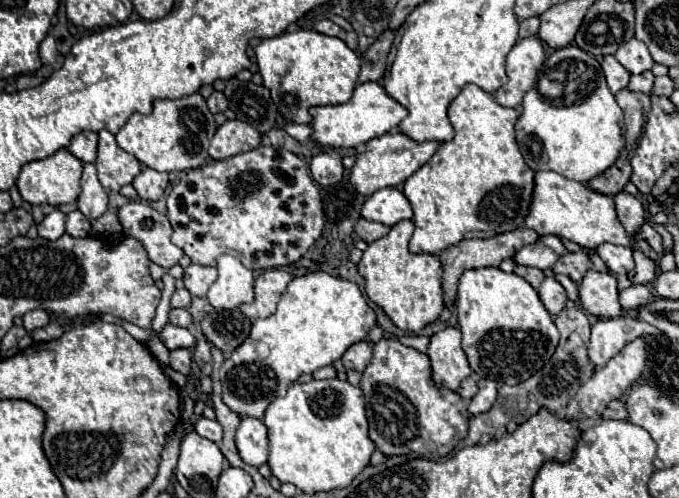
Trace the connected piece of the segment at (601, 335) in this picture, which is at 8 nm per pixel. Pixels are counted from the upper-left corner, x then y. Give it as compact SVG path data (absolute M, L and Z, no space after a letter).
M619 316L611 320L597 320L591 328L591 340L589 340L589 362L595 368L601 368L629 344L629 340L635 340L641 334L657 334L663 336L663 332L657 332L647 322L633 320L629 316Z

